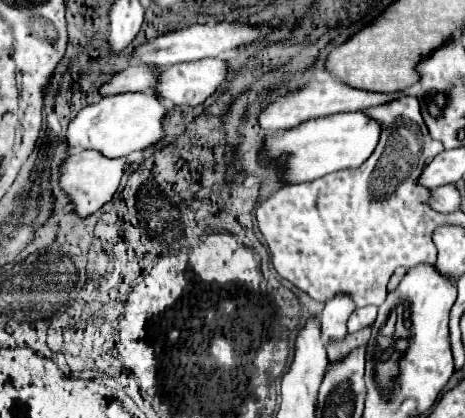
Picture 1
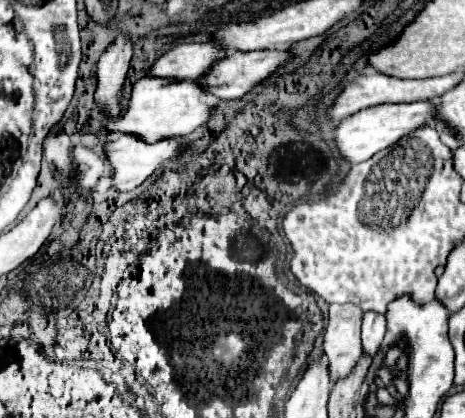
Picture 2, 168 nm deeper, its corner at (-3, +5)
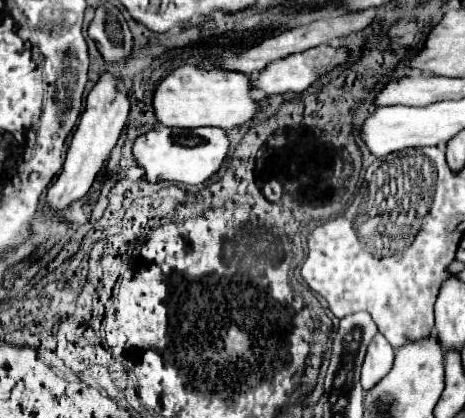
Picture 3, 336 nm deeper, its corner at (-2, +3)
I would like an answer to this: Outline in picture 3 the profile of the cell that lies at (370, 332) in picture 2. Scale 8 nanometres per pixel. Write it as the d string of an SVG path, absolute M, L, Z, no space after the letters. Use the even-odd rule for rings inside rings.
M377 331L377 335L373 337L373 343L369 343L369 349L367 349L367 355L363 361L363 369L361 369L363 389L365 391L371 389L381 377L385 377L387 371L391 369L391 365L393 365L393 347Z

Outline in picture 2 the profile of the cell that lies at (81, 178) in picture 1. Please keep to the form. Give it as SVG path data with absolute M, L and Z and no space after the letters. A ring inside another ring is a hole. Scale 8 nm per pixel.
M128 133L110 135L108 145L106 145L106 153L114 165L114 179L116 179L114 187L120 191L132 191L132 189L140 187L148 177L154 175L156 169L164 167L168 161L182 157L186 149L188 149L188 145L184 141L178 141L178 139L160 139L156 143L146 143L140 137L128 135Z

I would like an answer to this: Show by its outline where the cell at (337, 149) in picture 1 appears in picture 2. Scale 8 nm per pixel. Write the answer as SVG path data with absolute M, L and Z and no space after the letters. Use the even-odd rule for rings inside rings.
M420 101L420 103L404 103L404 105L378 105L362 109L350 117L346 117L334 131L336 147L350 163L362 163L370 159L374 153L394 145L398 139L410 135L412 131L426 127L430 119L436 115L436 103Z

